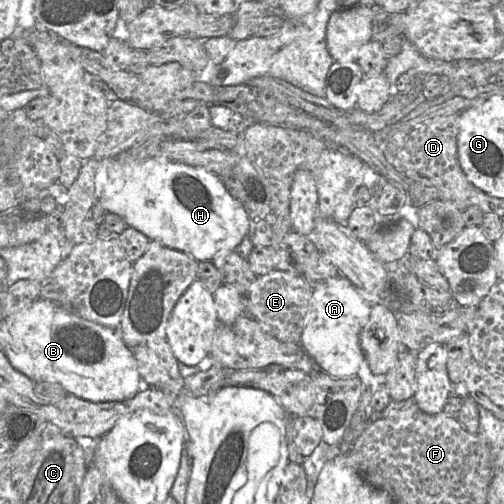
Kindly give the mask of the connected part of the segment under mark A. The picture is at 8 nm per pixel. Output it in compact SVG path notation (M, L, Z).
M341 274L312 291L310 310L300 345L312 358L316 369L334 378L357 376L363 370L367 370L365 356L359 344L359 335L368 321L370 311L371 306Z

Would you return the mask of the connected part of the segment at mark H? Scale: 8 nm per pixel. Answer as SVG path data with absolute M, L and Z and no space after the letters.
M158 155L141 161L121 161L119 157L100 161L100 173L108 173L108 181L97 202L107 213L120 215L150 240L182 251L199 261L213 261L235 251L248 235L249 217L240 200L227 189L222 178L201 167L171 161Z

